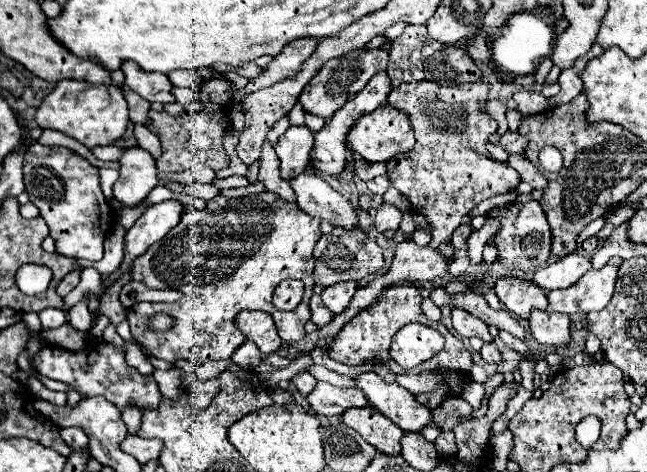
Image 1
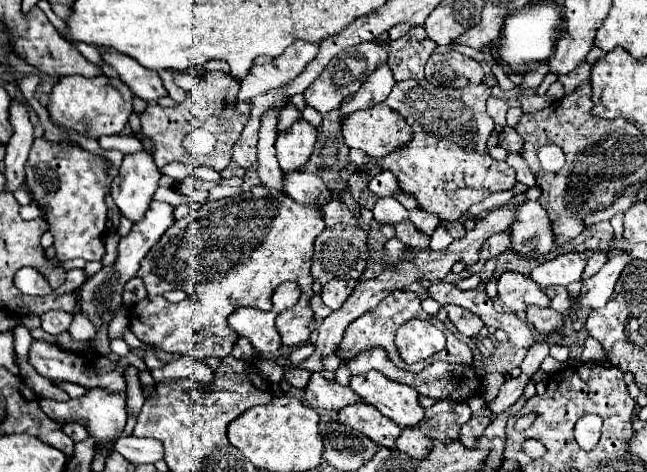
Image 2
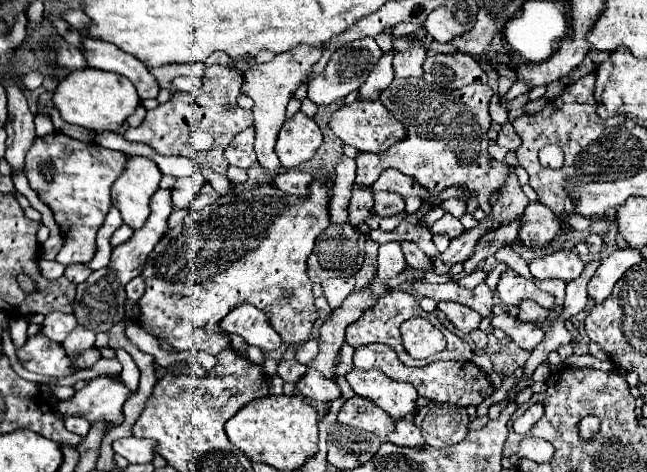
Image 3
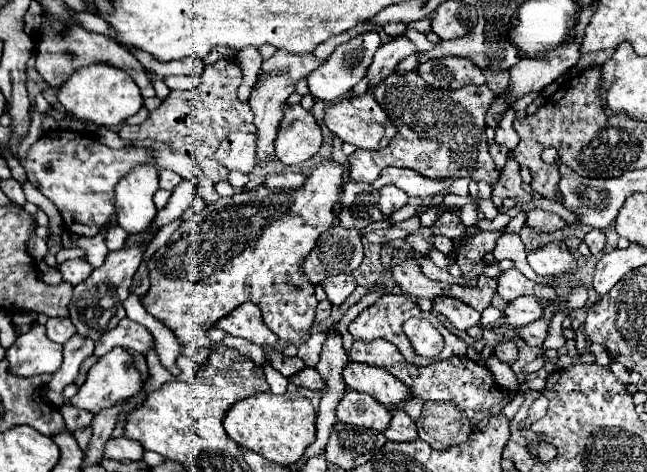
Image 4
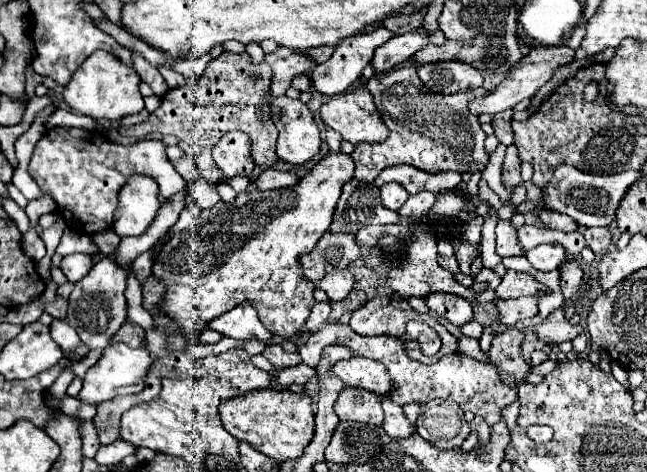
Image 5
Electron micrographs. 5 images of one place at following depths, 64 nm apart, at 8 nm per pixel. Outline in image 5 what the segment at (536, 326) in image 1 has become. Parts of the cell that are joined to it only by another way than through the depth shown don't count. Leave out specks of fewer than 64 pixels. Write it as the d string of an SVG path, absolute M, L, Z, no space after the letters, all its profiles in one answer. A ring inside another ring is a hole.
M534 296L518 300L496 300L496 316L502 324L514 326L526 318L534 318L536 314L538 314L538 304Z

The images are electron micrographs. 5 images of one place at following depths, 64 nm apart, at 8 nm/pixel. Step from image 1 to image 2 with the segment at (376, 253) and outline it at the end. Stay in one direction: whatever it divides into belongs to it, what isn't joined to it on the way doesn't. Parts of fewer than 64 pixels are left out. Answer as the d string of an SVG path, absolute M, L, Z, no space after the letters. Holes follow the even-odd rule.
M336 224L332 228L326 228L314 242L314 256L312 256L312 268L310 274L316 282L326 284L334 278L342 280L358 280L368 264L368 236L360 226L350 224Z

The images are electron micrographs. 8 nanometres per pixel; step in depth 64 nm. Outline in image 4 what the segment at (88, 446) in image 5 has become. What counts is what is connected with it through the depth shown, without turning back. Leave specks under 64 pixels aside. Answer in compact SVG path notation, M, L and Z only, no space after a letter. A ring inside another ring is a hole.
M86 426L86 428L80 428L74 432L74 438L78 440L80 448L86 452L88 450L88 444L90 444L90 438L92 438L92 426Z

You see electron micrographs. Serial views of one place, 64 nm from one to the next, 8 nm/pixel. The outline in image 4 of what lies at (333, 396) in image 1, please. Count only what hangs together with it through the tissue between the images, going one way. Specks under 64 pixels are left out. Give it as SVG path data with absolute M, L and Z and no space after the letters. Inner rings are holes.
M302 368L298 374L288 378L296 386L306 386L310 390L322 390L322 380L318 378L318 372L314 368Z

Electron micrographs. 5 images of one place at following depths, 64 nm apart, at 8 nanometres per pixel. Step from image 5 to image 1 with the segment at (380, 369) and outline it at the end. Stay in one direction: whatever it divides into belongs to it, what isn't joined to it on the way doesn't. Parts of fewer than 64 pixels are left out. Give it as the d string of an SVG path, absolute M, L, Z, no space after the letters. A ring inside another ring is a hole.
M364 372L354 378L372 408L382 412L406 432L418 432L430 422L430 410L422 406L416 396L396 382L382 380L376 372Z

